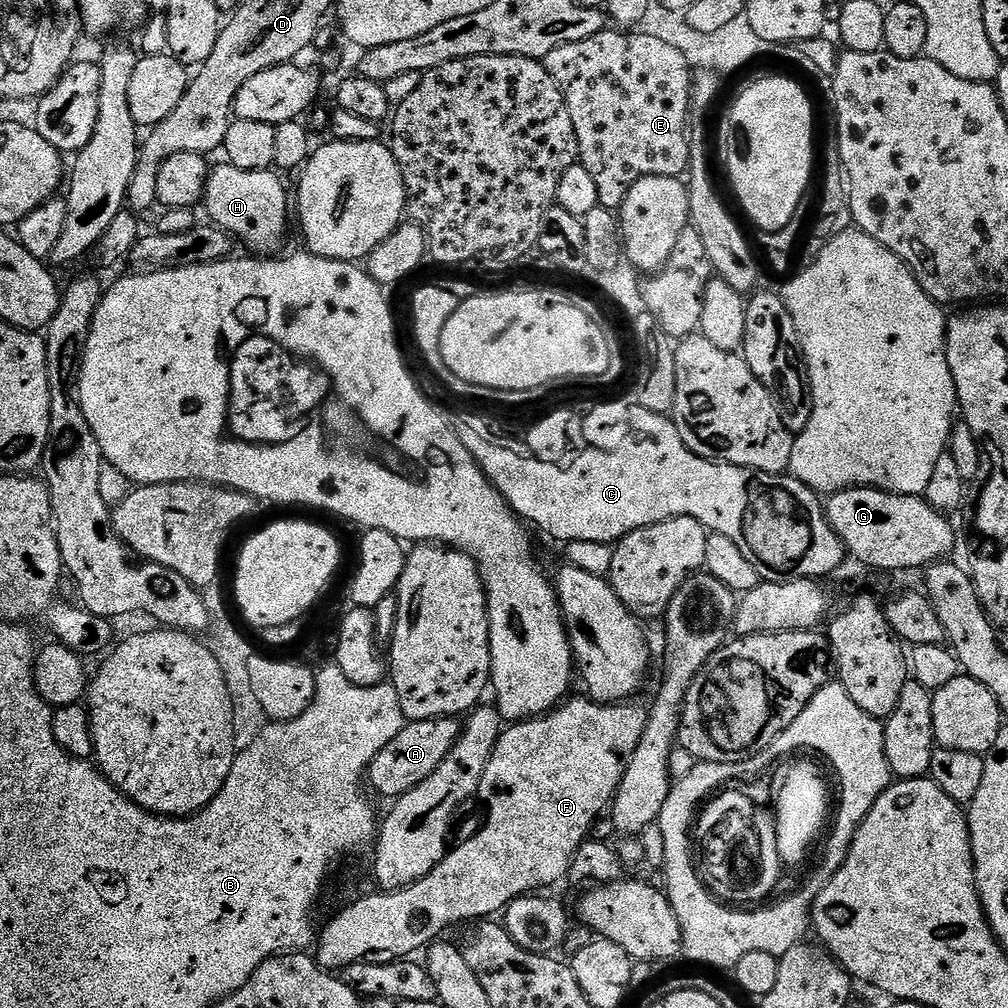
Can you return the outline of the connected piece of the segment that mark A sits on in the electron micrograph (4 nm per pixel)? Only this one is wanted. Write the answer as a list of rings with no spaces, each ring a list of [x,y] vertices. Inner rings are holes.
[[[443,716],[429,720],[414,720],[405,723],[403,730],[390,742],[390,746],[382,746],[382,750],[374,758],[374,762],[366,773],[367,783],[371,791],[380,796],[395,798],[414,790],[418,782],[430,778],[438,766],[454,750],[454,742],[458,742],[462,731],[462,724],[457,717]],[[373,788],[373,789],[372,789]]]

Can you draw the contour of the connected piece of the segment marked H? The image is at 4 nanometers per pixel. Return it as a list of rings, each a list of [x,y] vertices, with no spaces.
[[[221,162],[217,168],[215,165],[208,174],[202,201],[203,207],[208,207],[207,219],[239,243],[241,240],[252,254],[279,253],[276,251],[283,246],[288,232],[290,192],[275,174],[272,170],[242,170],[227,162]]]

